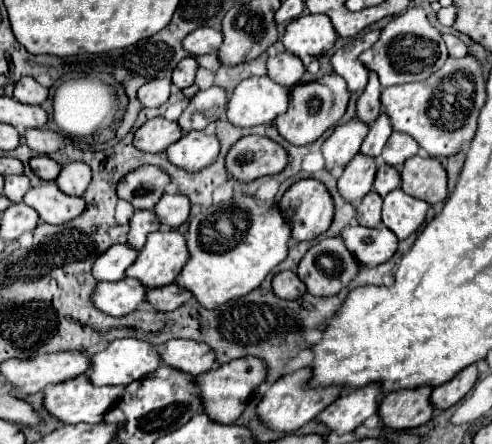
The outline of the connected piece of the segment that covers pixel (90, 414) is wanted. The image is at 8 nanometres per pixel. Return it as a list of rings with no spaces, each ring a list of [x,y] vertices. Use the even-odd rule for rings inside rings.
[[[78,376],[72,380],[64,380],[52,388],[44,390],[44,406],[46,410],[56,416],[58,420],[62,420],[64,424],[78,424],[78,422],[88,422],[88,424],[96,424],[104,418],[106,410],[110,410],[110,406],[114,406],[124,392],[126,386],[94,386],[86,376]]]

